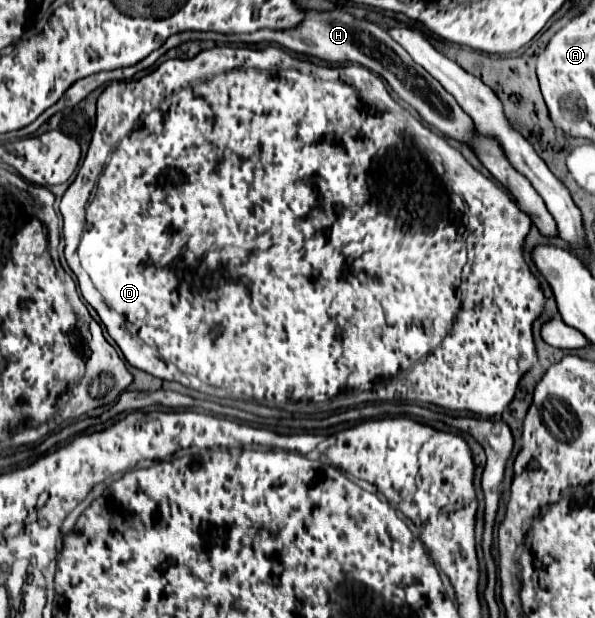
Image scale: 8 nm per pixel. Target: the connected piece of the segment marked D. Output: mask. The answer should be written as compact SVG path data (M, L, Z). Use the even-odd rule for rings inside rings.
M224 45L201 51L193 59L169 59L169 61L161 63L155 71L151 71L149 75L145 75L145 77L141 77L137 81L113 81L113 83L109 83L105 87L105 91L97 99L97 123L95 123L91 145L89 145L89 153L87 153L81 169L77 171L75 181L69 185L69 189L65 191L65 195L61 199L61 215L63 215L65 259L67 259L69 267L71 267L71 271L77 275L83 299L97 311L97 315L99 315L101 323L105 325L107 333L115 339L115 343L123 351L123 357L133 367L139 367L139 369L143 369L143 371L147 371L147 373L151 373L151 375L159 379L177 381L177 383L181 383L185 387L199 389L199 391L209 395L233 400L249 399L253 402L263 403L263 405L277 407L277 409L285 409L285 411L291 411L291 413L335 411L335 409L341 409L341 407L357 407L357 405L369 403L369 401L371 403L375 403L375 401L413 401L413 403L437 405L437 407L443 407L443 409L449 409L449 411L471 411L475 415L481 415L481 417L489 419L489 417L495 417L495 415L499 415L499 413L503 413L507 409L507 405L515 397L515 391L517 391L517 385L519 385L521 377L537 363L537 351L535 351L531 327L533 327L533 321L545 309L545 295L543 295L539 279L531 273L531 269L529 269L529 265L525 263L525 257L523 257L523 245L525 245L525 237L527 237L529 227L531 227L531 219L517 207L517 203L513 199L509 199L509 195L503 189L499 189L491 179L487 179L477 169L473 169L465 161L465 157L449 144L446 137L433 133L427 125L422 123L418 116L396 103L389 95L385 83L375 73L371 73L369 69L365 69L361 65L325 67L309 63L309 61L299 61L299 59L291 57L289 53L285 53L279 47L249 49L247 46ZM449 179L453 179L452 191L463 197L465 203L467 203L467 214L469 214L467 233L469 233L469 239L479 239L466 240L467 245L465 245L465 235L463 235L461 211L455 211L455 195L453 195L453 205L451 205L451 189L445 187L447 185L445 181L449 181ZM369 185L373 185L377 191L371 191ZM395 203L399 203L399 219L395 219ZM75 247L79 247L81 263L79 263L79 259L75 259Z

